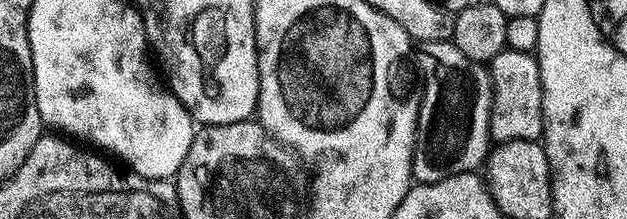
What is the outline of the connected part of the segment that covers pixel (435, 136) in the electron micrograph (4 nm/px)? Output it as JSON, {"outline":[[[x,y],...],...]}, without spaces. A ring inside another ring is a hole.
{"outline":[[[428,40],[418,45],[417,52],[418,71],[421,76],[423,71],[427,81],[421,84],[419,129],[415,131],[415,153],[411,159],[412,177],[420,184],[428,184],[482,169],[493,144],[493,86],[488,65],[461,54],[451,40]]]}

